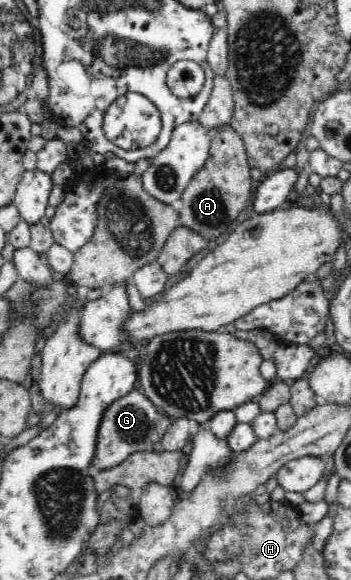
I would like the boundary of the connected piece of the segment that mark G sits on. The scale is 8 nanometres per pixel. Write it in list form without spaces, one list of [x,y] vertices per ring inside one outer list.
[[[136,388],[112,401],[100,417],[96,435],[96,448],[90,465],[100,470],[111,469],[125,461],[132,453],[150,450],[149,433],[153,431],[158,410],[155,404]]]

